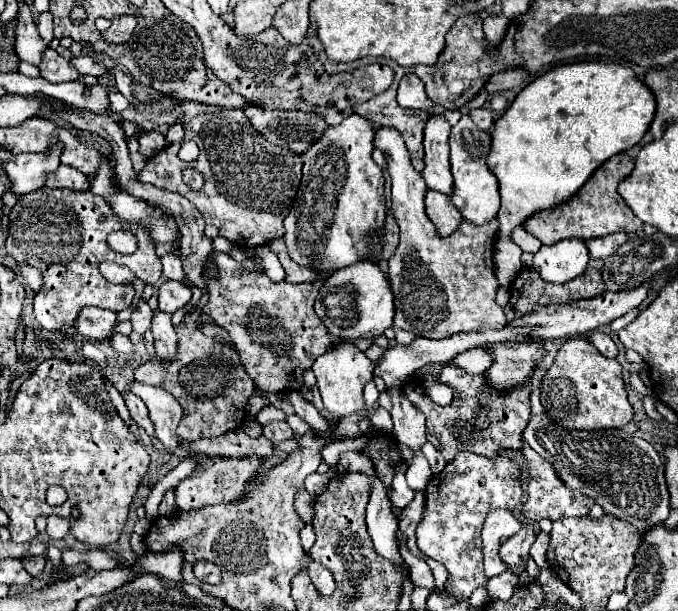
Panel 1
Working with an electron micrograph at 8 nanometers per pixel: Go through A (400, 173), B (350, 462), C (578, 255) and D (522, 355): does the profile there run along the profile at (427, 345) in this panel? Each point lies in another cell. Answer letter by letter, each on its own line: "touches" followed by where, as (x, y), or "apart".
A: touches (461, 331)
B: apart
C: apart
D: touches (510, 342)

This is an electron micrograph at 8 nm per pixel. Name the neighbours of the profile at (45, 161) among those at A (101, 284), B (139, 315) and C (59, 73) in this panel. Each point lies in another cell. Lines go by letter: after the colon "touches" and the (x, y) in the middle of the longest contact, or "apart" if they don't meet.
A: touches (33, 191)
B: apart
C: apart

